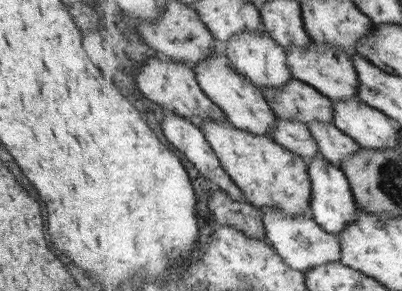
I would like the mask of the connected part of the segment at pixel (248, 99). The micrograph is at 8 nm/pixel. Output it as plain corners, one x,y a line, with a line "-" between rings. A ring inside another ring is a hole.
220,43
217,53
195,67
199,69
198,77
201,88
223,108
230,121
239,129
247,129
257,135
272,136
272,131
279,123
276,110
272,108
272,104
265,97
263,89
240,73
235,65
232,65
226,45

